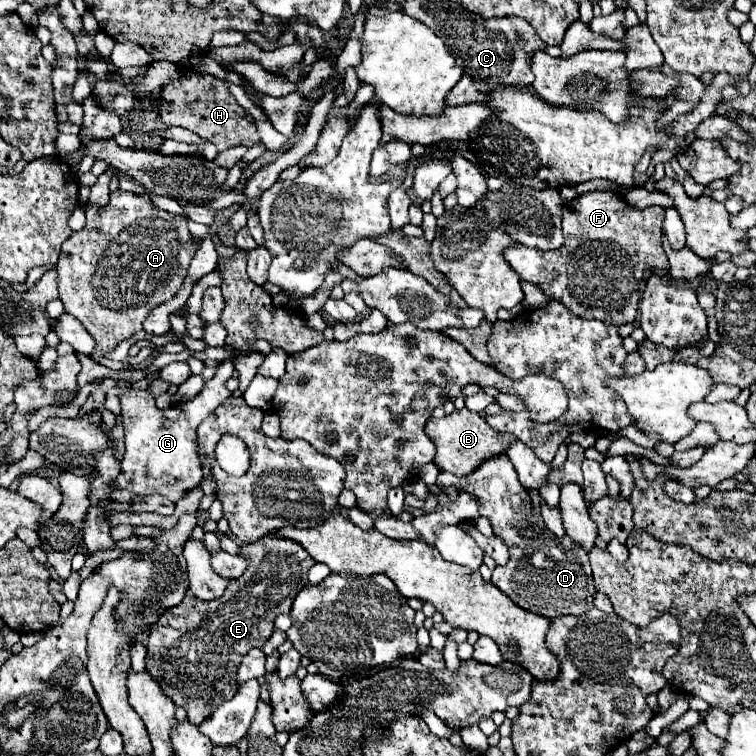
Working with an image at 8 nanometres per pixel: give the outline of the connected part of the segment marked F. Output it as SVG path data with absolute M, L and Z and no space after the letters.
M594 190L576 196L562 208L564 244L558 250L510 246L504 260L526 282L536 284L550 300L562 302L572 314L586 320L602 320L622 326L638 314L640 284L654 272L668 276L668 258L662 248L664 208L632 208L610 190Z

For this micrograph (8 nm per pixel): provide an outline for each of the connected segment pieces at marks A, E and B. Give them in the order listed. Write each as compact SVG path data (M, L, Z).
M118 190L110 194L110 204L106 208L88 204L86 226L80 232L72 232L72 236L62 244L56 272L60 276L60 300L64 302L66 312L76 316L88 334L96 340L96 352L92 354L94 358L106 356L124 338L130 338L134 332L142 330L142 322L148 312L174 298L186 278L190 260L196 250L198 246L192 244L186 218L172 216L156 208L148 196Z
M268 534L252 544L242 544L238 554L246 558L246 572L232 580L222 598L212 602L204 602L194 598L194 594L186 592L184 602L166 610L160 620L152 626L146 642L146 670L152 678L162 686L162 690L174 700L176 706L184 706L188 720L192 724L202 724L222 702L230 700L236 692L236 670L244 658L244 654L254 648L254 644L264 644L274 632L274 620L280 614L288 614L294 602L294 596L306 586L308 570L316 564L298 542L290 542L286 538L278 538Z
M466 408L456 410L440 420L430 418L426 424L426 434L432 438L438 450L434 460L436 466L456 476L472 474L480 466L480 462L486 462L486 458L494 458L494 454L506 454L506 450L510 448L510 442L514 442L514 436L494 432L480 414L470 412Z

